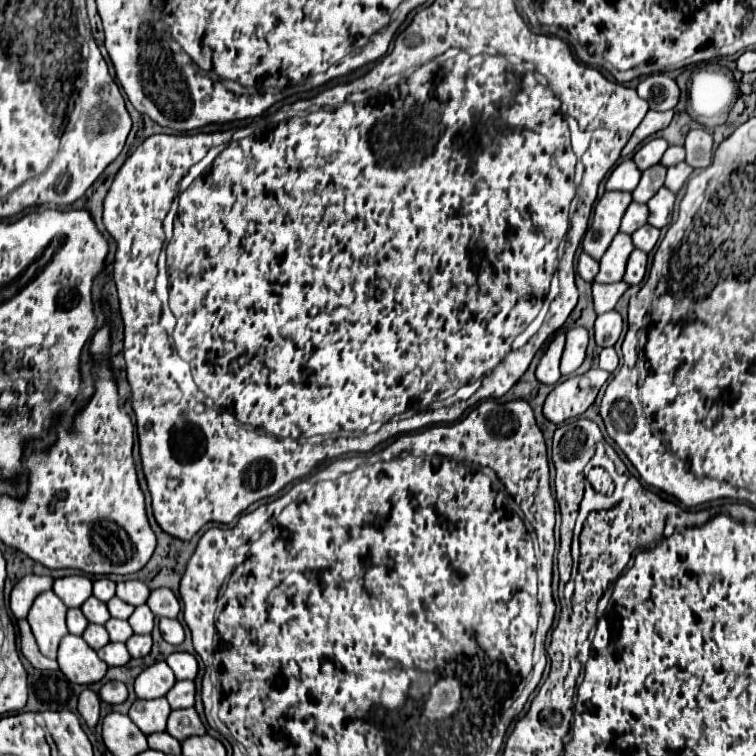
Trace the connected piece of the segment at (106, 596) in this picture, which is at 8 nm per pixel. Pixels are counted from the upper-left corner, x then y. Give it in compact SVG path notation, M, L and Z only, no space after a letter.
M100 578L94 582L94 596L102 602L108 602L110 598L116 596L116 584L108 578Z

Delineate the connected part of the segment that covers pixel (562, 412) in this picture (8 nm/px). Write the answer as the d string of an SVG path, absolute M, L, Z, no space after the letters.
M596 368L582 376L572 376L560 382L544 402L544 416L554 424L562 424L568 418L584 414L596 400L608 376L610 372Z

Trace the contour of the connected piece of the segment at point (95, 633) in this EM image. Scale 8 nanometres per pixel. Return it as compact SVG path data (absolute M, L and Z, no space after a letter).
M88 624L88 628L86 628L86 632L84 632L82 638L84 638L84 640L88 642L88 646L94 648L94 650L100 650L102 646L106 646L106 644L110 642L106 628L100 626L100 624Z

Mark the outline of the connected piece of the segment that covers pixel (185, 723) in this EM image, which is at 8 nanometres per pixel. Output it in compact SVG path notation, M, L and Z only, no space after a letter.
M186 708L186 710L172 710L166 732L170 736L174 736L176 740L184 742L190 736L204 736L206 728L204 728L198 712L194 708Z

